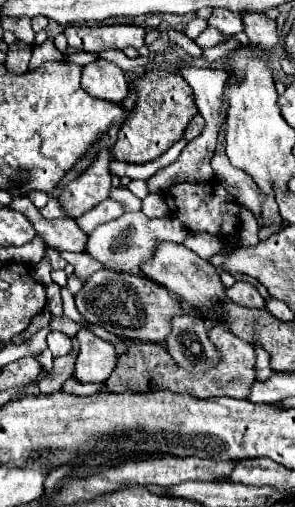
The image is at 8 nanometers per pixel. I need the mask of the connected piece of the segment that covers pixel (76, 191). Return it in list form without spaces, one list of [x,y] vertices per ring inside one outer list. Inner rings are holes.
[[[102,150],[92,166],[60,192],[58,202],[68,218],[78,218],[110,196],[110,154]]]

